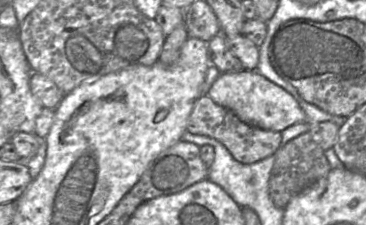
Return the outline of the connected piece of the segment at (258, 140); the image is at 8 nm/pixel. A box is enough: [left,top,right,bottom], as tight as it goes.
[187,95,281,164]

